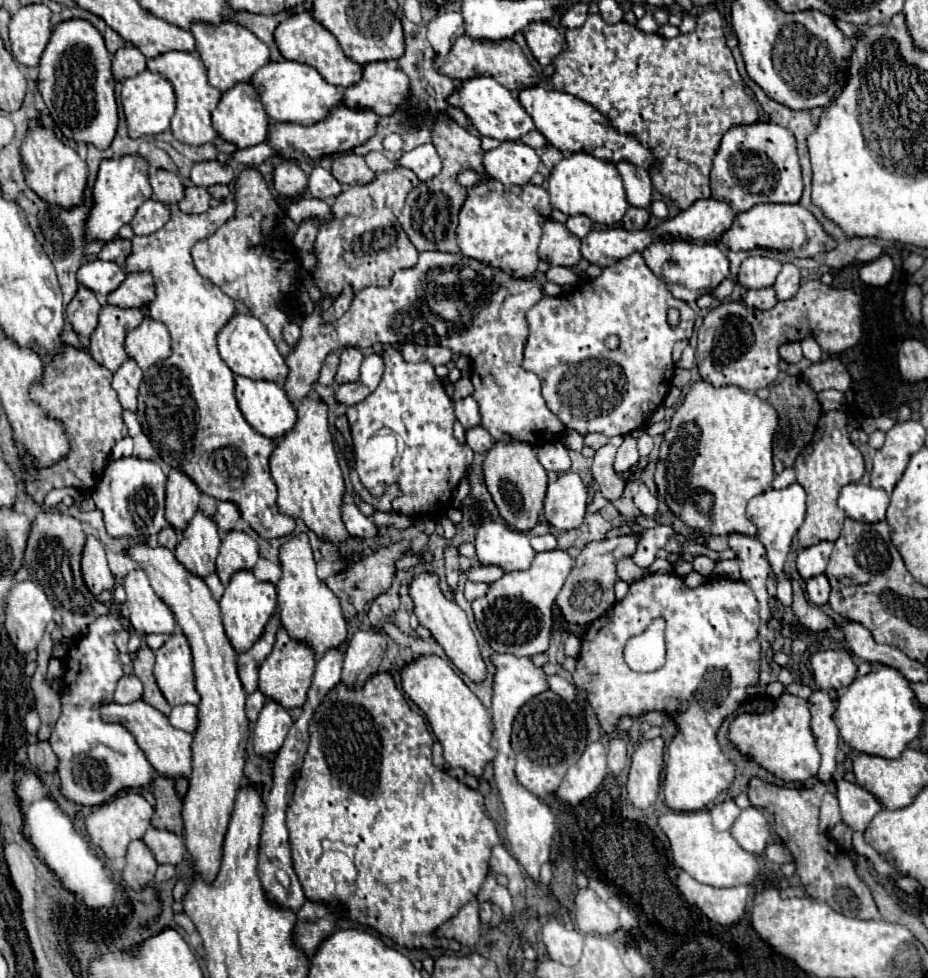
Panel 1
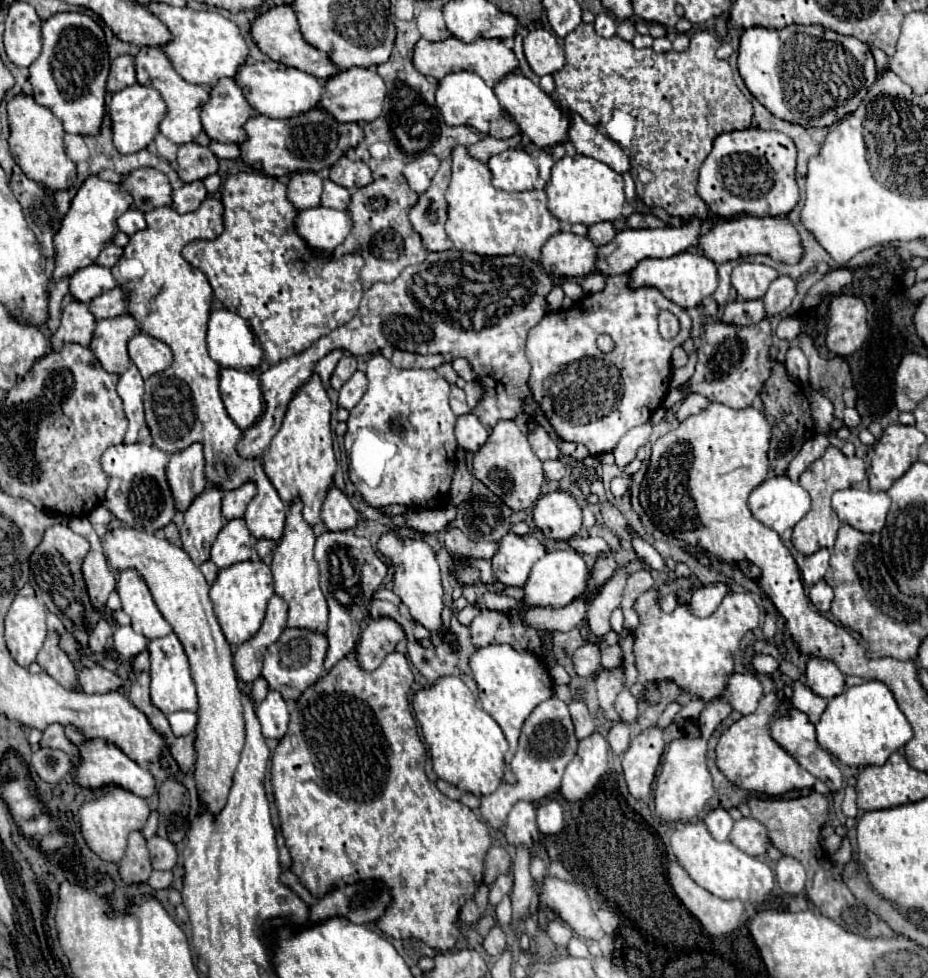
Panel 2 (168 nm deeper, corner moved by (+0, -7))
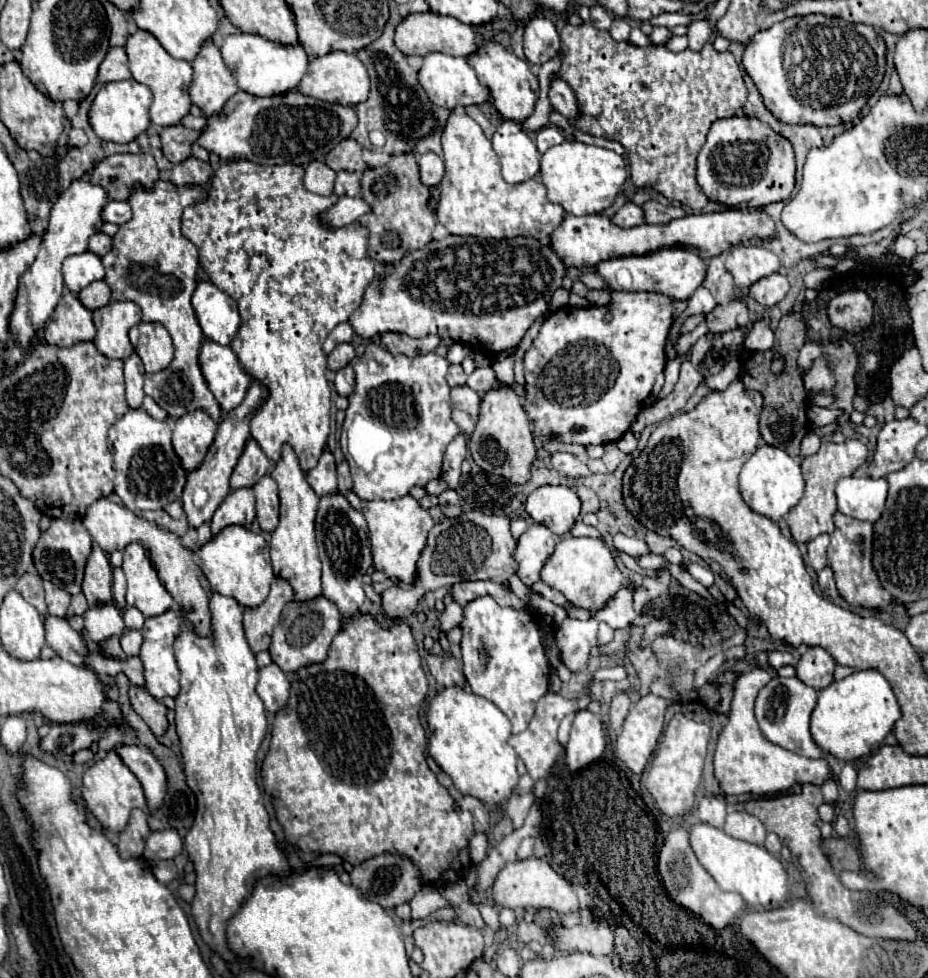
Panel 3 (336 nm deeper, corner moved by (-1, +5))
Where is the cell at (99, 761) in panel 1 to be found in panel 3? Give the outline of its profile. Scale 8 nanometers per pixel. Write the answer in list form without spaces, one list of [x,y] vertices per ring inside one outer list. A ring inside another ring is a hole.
[[[117,746],[115,752],[143,784],[149,810],[157,810],[163,804],[167,792],[167,778],[159,760],[147,748],[139,748],[139,746]]]

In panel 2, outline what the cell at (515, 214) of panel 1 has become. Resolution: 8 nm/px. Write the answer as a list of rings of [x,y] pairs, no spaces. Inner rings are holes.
[[[466,146],[452,150],[452,180],[446,192],[448,220],[446,234],[458,250],[480,256],[518,256],[540,260],[542,244],[560,232],[560,220],[548,212],[546,192],[504,192],[490,184],[490,170],[484,162],[468,156]]]

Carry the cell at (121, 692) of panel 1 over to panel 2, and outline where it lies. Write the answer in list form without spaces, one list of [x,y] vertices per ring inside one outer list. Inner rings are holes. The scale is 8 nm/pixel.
[[[94,666],[94,668],[84,668],[78,672],[82,690],[86,694],[106,694],[106,692],[118,692],[124,686],[124,680],[116,674],[110,672],[102,666]]]

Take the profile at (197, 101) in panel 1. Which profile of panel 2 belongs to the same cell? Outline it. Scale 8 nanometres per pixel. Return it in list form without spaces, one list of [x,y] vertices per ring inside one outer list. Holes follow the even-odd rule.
[[[140,48],[140,52],[136,54],[134,58],[136,62],[136,78],[140,84],[146,84],[146,86],[154,86],[164,102],[168,104],[168,116],[160,122],[160,132],[176,142],[178,146],[182,144],[190,144],[196,140],[196,136],[202,132],[202,122],[200,122],[200,112],[204,108],[204,104],[210,100],[210,90],[204,88],[204,86],[196,86],[196,84],[190,84],[186,82],[172,66],[172,62],[168,60],[168,56],[164,54],[162,48]]]

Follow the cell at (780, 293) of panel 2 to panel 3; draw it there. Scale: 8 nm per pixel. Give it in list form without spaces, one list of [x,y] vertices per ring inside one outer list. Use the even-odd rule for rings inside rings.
[[[777,272],[777,274],[757,280],[749,288],[749,298],[759,302],[761,306],[775,306],[777,302],[781,302],[785,298],[787,292],[789,292],[789,282],[783,274]]]

